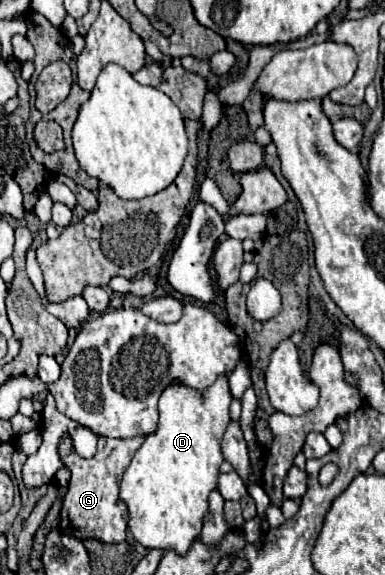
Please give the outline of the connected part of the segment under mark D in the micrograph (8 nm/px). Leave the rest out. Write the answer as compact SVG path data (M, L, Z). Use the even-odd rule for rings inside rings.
M225 374L219 376L205 390L195 390L181 382L171 382L159 396L157 430L145 436L145 442L135 452L121 480L121 500L129 508L129 530L133 532L135 540L139 540L145 548L161 548L161 550L175 550L177 554L187 554L193 540L201 534L203 516L209 510L207 496L213 488L217 488L219 466L223 462L221 438L231 422L229 418L231 400L233 396L229 392Z

